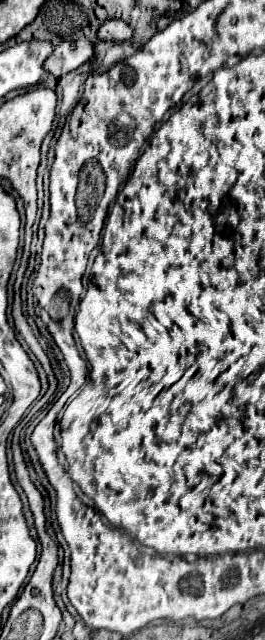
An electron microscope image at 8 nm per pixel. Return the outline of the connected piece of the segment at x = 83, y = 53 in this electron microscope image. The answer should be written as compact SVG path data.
M65 40L59 46L55 46L55 50L51 52L51 56L45 60L43 68L53 78L61 78L63 74L73 72L79 66L83 66L91 56L93 56L91 42L79 40L79 42L73 44L69 40Z

